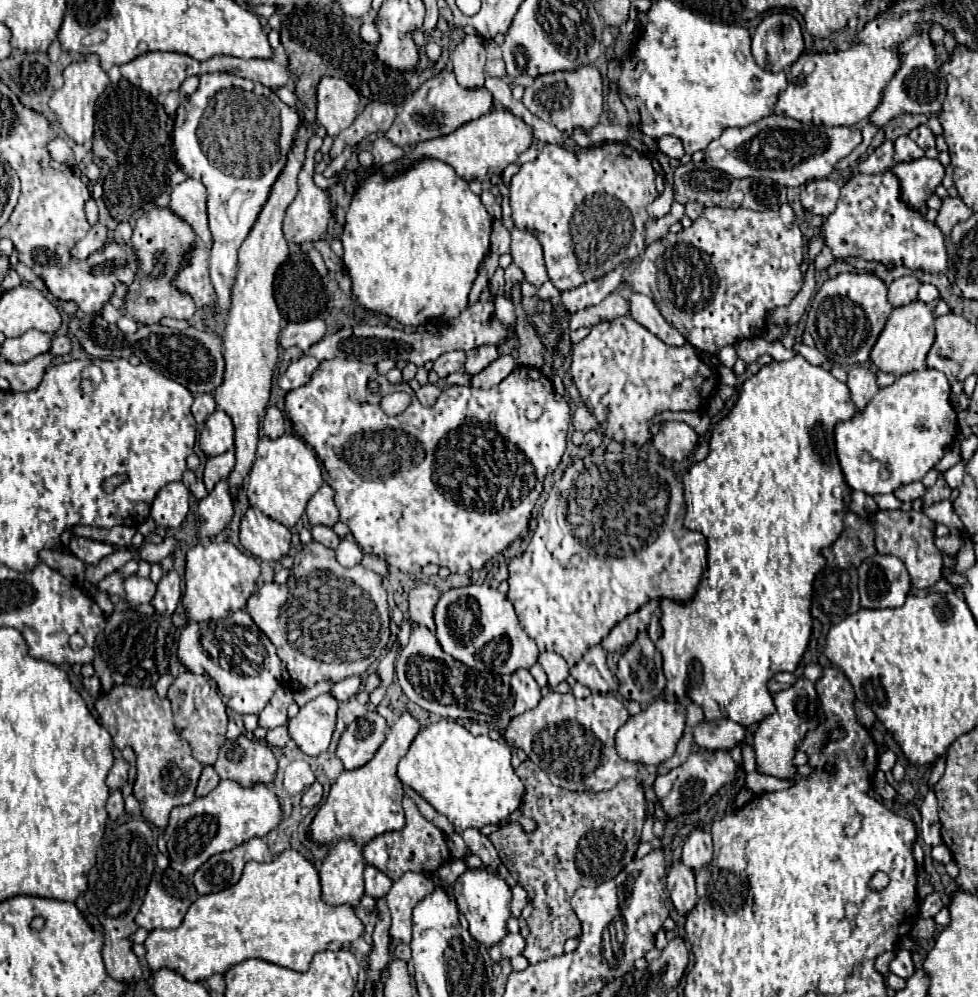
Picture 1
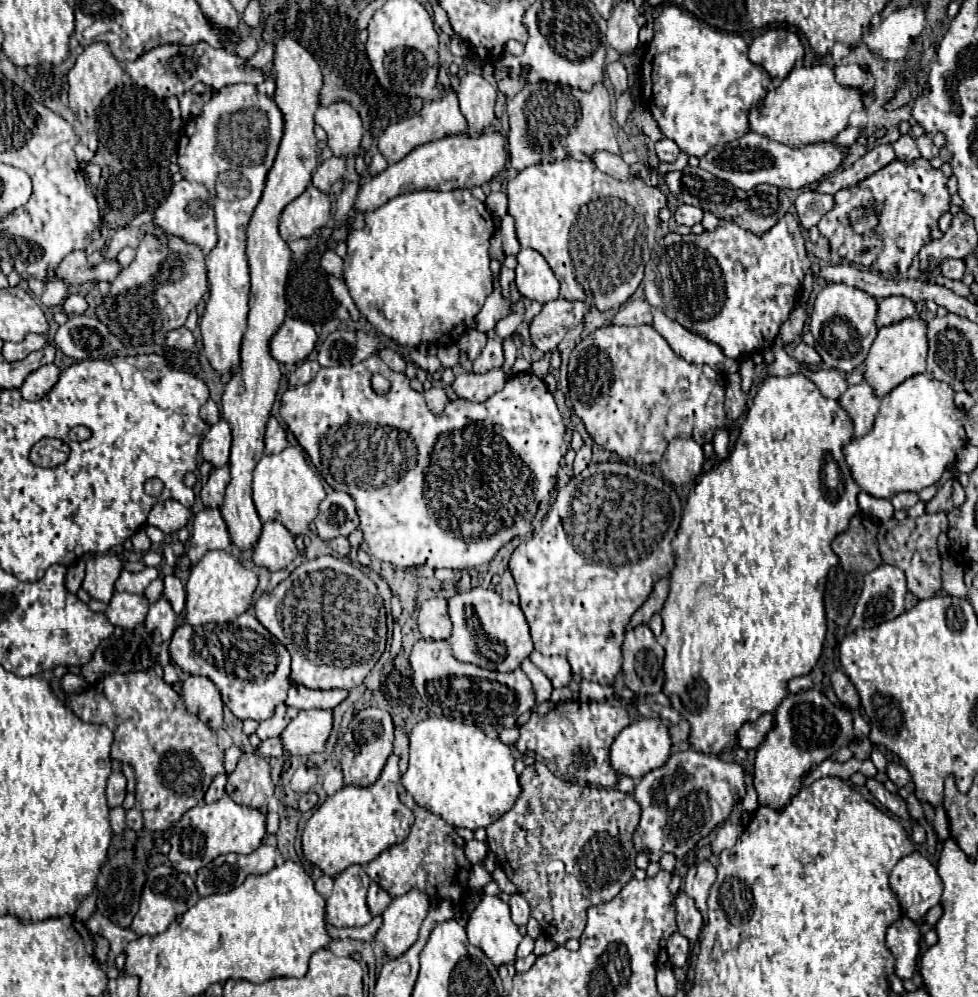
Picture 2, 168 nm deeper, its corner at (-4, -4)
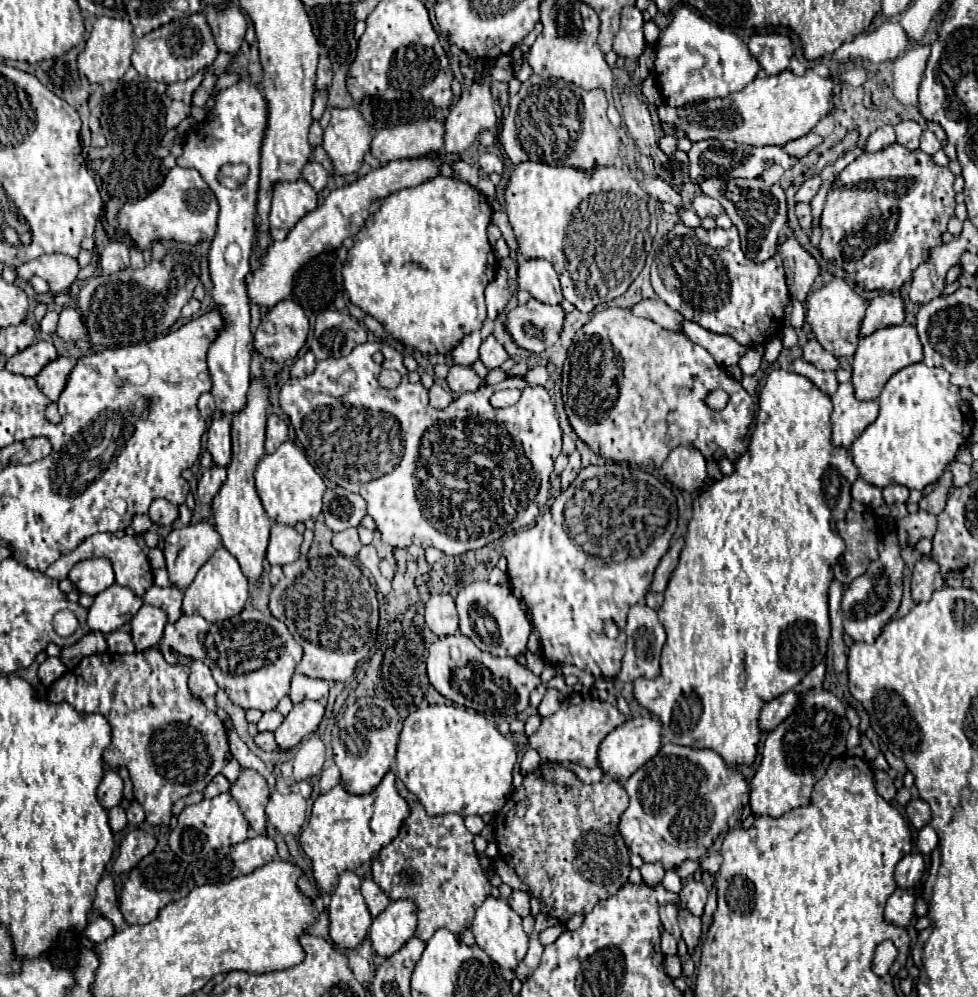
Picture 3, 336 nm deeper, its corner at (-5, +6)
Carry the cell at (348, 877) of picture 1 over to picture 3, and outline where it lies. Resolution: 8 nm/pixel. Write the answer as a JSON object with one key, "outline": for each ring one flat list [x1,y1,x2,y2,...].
{"outline":[[346,870,330,898,330,940,342,950,358,948,372,924,372,916,360,894,360,882,354,872]]}

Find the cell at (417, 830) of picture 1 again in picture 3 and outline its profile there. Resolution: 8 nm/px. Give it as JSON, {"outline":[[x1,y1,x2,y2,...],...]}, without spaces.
{"outline":[[396,778,396,790,408,802,410,814,398,836,384,846,380,856,374,860,372,880,384,890,384,894,388,894,390,900,412,900,416,904,416,938,428,942,440,928,462,936,466,928,470,928,476,908,490,896,492,890,472,844,474,834,468,832,460,814,446,814,442,818,428,816,424,806,412,792,406,790,400,778]]}

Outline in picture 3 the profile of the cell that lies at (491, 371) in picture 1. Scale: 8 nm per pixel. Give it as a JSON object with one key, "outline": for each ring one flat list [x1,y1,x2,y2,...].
{"outline":[[454,364,446,376,446,382,454,394,464,394,464,392,476,392,482,384,482,378,476,376,476,372,468,366,458,366]]}

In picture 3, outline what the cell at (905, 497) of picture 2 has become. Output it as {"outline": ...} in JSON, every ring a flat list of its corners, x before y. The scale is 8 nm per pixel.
{"outline":[[890,484,882,490,882,498,888,506,896,504,896,502,906,502,908,500,908,488,900,486,900,484]]}

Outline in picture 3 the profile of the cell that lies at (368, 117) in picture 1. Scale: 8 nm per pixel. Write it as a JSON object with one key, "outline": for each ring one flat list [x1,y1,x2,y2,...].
{"outline":[[308,162,308,164,302,168,302,178,304,178,316,192,322,192,324,186,328,184,330,174,328,174,318,162]]}

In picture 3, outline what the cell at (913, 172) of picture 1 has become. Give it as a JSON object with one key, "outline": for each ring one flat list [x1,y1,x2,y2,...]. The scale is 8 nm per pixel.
{"outline":[[898,142,890,144,888,148,882,148,878,152,862,152,852,164,848,164,840,174,838,178,832,182,830,190,828,190,828,196,826,196,826,204,824,204,824,212,822,212,822,220,820,220,820,228,822,228,822,240,820,240,820,252,822,252,822,258,832,262,838,270,842,270,858,288,862,290,898,290,902,288,904,284,910,284,912,282,912,274,914,270,922,264,922,262,928,262,930,258,930,250,940,246,942,244,942,234,946,232,946,226,948,226,948,220,954,216,954,174,948,170,948,168,942,168,942,166,936,166,932,156,924,154,922,150,906,150,904,146,900,146]]}

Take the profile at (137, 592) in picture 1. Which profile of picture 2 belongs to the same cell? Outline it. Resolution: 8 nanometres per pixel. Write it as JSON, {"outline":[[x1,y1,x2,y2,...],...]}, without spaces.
{"outline":[[115,592,105,614,107,614,109,622,115,626,135,628,137,624,145,622,147,610,149,610,149,600,145,594]]}

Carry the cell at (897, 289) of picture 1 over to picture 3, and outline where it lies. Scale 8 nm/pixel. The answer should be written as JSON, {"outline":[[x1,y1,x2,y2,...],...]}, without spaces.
{"outline":[[896,292,880,294,872,302,868,302,868,310,860,326,860,338,870,336,872,332,886,328,886,326,898,326,902,322,904,322,902,298]]}

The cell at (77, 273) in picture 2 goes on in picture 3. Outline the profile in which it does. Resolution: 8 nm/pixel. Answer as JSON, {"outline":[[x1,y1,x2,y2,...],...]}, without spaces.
{"outline":[[52,254,52,256,40,256,34,260,28,260,24,264,20,264,18,268,14,268,18,280,28,282,32,276,42,276,44,280,50,282,50,290,56,292,64,292,72,286,72,282,76,280,80,266,74,258,62,256,62,254]]}

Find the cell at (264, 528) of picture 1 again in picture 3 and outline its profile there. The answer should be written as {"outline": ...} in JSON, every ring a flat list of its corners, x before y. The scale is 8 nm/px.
{"outline":[[274,524,270,532,270,546,266,558,272,566,274,564,284,566,296,562,300,558,300,544,302,544,302,536,292,526]]}

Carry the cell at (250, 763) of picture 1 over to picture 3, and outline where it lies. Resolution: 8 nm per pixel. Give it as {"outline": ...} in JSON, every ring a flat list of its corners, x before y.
{"outline":[[242,768,238,782,234,782,230,786,230,794,238,802,240,810,244,812,250,828,256,834,264,836,266,834,264,808,266,808,268,798,270,798,270,788,268,788,266,780,258,772]]}

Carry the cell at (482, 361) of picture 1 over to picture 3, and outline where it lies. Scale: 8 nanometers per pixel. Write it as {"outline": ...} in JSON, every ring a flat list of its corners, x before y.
{"outline":[[488,336,482,346,480,346,480,360,484,362,486,368,500,368,506,360,508,360,508,352,504,350,502,344,498,344,498,340,494,336]]}

